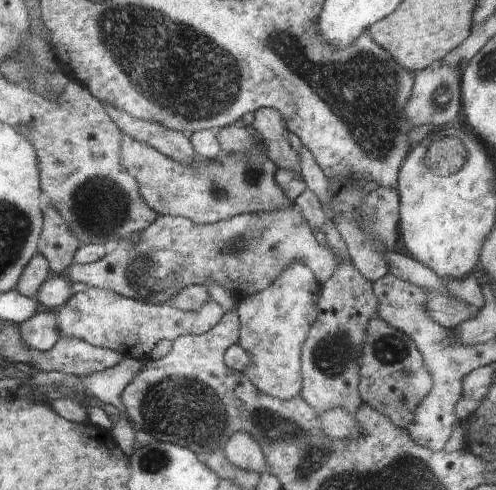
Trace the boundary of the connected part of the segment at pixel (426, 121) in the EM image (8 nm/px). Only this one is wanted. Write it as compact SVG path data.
M442 64L418 71L414 78L413 96L405 109L406 118L410 120L412 129L424 125L435 126L438 129L450 125L450 122L456 122L460 108L460 76L456 70L452 70L448 64Z

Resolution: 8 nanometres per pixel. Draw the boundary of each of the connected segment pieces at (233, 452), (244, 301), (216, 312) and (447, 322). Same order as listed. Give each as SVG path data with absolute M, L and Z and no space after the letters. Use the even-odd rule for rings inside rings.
M236 432L230 436L223 448L226 458L242 470L256 472L256 474L268 472L267 462L256 440L246 432Z
M292 264L282 272L279 280L274 280L264 291L252 296L240 297L238 316L241 321L240 344L250 352L250 364L244 373L253 385L262 392L280 398L292 400L301 394L301 350L310 326L316 322L321 284L312 269L306 264Z
M88 287L83 292L74 293L65 305L57 310L56 322L58 322L58 330L61 336L76 336L84 339L88 344L105 349L112 349L119 352L124 357L136 358L136 360L149 359L152 348L156 346L158 340L176 340L179 336L194 334L200 336L212 331L214 327L224 318L225 312L218 302L214 299L208 300L200 310L196 312L188 312L178 310L172 304L150 304L141 300L134 300L125 296L120 296L114 290L104 290L96 287Z
M435 295L426 302L426 310L432 320L441 324L444 328L454 329L462 322L475 316L478 309L466 304L458 297L450 295Z

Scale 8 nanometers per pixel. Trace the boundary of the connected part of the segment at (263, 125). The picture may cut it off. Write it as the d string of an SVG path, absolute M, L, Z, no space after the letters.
M262 107L254 112L252 126L258 131L260 140L266 144L268 155L279 169L302 175L299 154L292 150L288 141L288 129L282 114L273 108Z

